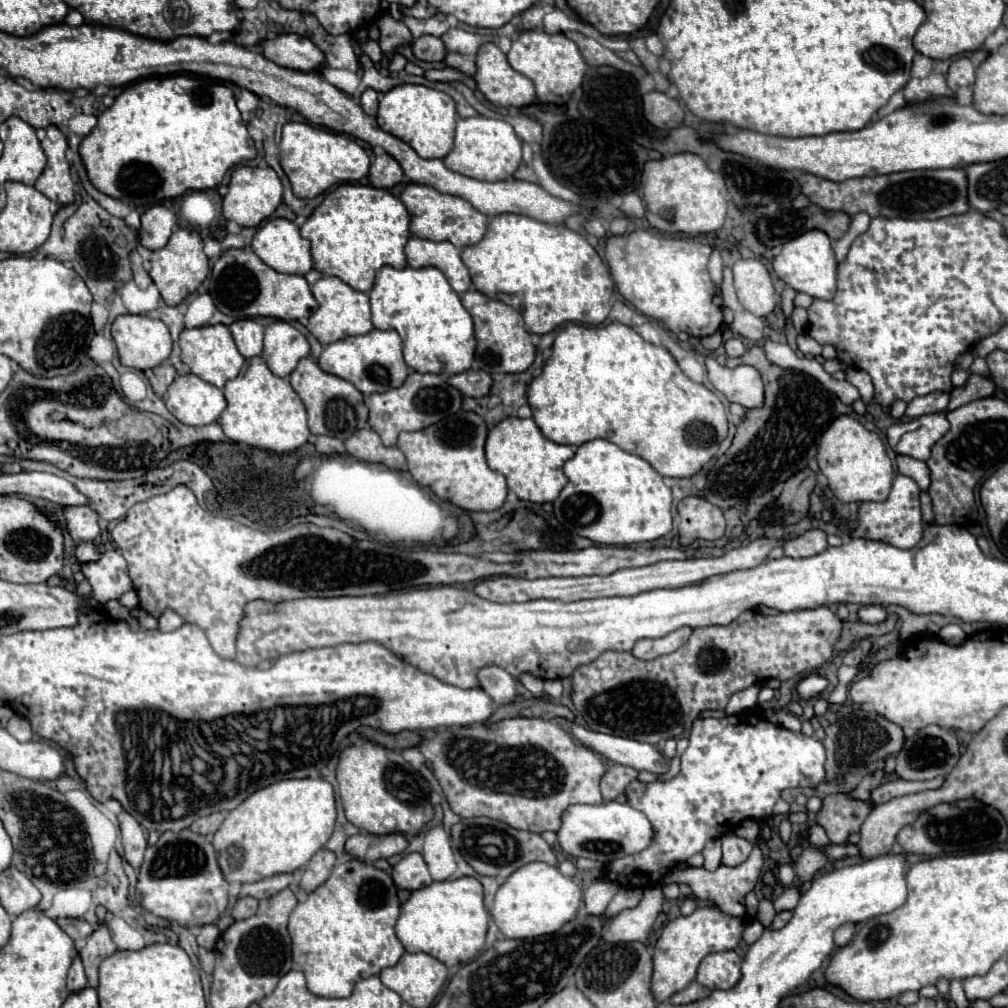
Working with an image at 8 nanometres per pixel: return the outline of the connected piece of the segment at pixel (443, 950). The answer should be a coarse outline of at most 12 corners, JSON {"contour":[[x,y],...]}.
{"contour":[[477,878],[411,892],[395,932],[407,952],[471,962],[489,912]]}

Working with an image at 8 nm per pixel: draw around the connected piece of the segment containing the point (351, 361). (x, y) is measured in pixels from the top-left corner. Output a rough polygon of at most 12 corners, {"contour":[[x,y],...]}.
{"contour":[[395,330],[325,346],[319,366],[365,396],[409,374]]}

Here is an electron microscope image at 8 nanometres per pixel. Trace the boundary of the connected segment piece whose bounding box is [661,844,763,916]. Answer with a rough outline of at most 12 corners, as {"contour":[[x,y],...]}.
{"contour":[[755,844],[737,868],[673,868],[661,884],[689,884],[695,898],[731,916],[745,914],[745,894],[763,872]]}

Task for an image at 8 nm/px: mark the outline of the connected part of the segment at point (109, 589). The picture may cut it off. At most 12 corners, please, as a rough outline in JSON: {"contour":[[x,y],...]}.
{"contour":[[107,550],[81,572],[101,604],[131,590],[127,562]]}

